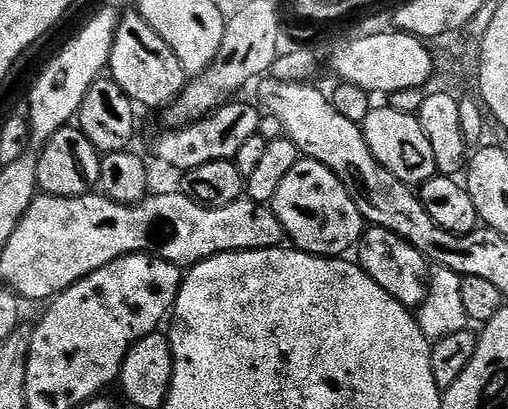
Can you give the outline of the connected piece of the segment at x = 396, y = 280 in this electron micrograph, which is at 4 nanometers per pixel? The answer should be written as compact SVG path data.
M367 226L362 232L362 238L356 244L356 262L384 293L388 293L400 305L417 309L421 307L426 299L426 294L430 288L431 264L421 253L412 246L404 237L392 233L383 227Z

